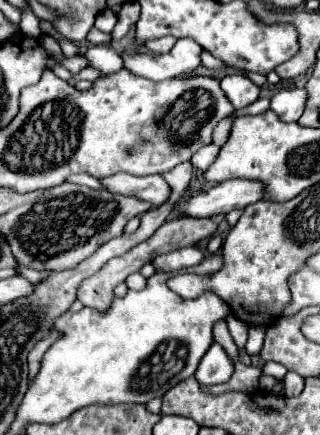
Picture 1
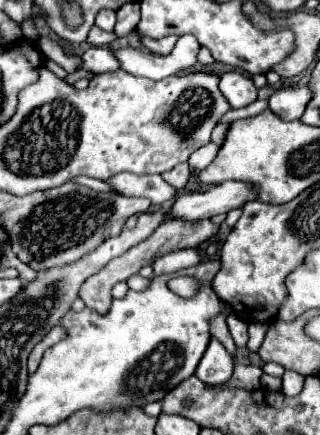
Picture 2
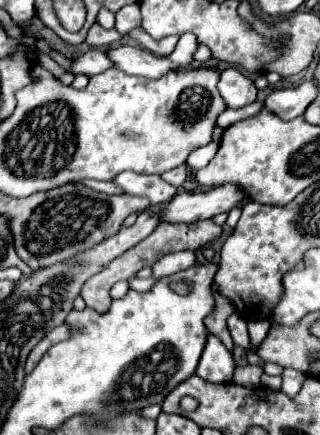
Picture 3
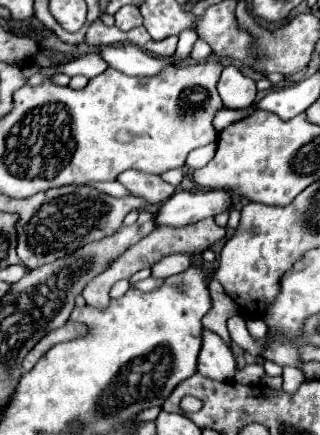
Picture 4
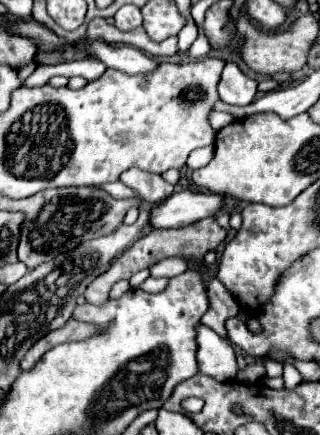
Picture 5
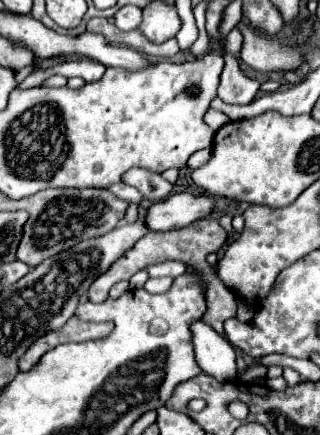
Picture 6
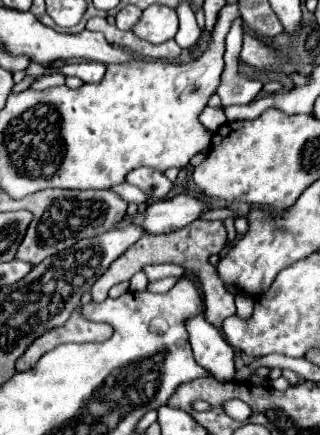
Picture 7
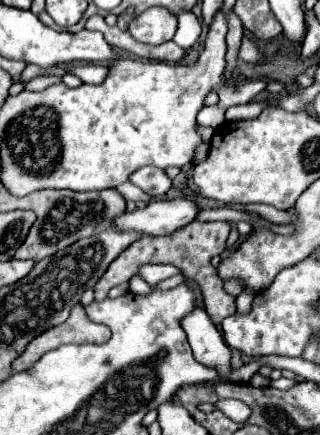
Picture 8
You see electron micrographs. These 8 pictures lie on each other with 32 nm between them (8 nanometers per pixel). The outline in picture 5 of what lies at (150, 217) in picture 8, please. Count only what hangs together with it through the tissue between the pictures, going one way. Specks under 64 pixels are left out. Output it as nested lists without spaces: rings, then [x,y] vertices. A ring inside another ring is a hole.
[[[174,192],[168,200],[154,206],[152,226],[154,228],[182,228],[202,218],[216,216],[224,206],[222,194],[212,192]]]

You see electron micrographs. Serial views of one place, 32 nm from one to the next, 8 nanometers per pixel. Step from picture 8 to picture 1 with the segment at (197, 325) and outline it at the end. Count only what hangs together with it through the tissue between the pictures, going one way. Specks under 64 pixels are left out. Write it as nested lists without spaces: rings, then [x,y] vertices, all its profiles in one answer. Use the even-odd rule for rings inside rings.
[[[212,344],[208,348],[208,352],[204,354],[204,358],[200,360],[198,364],[198,370],[196,370],[196,380],[204,386],[212,386],[212,384],[222,384],[222,382],[228,382],[230,376],[234,372],[234,366],[230,362],[230,358],[226,356],[226,352],[222,350],[220,344]]]

